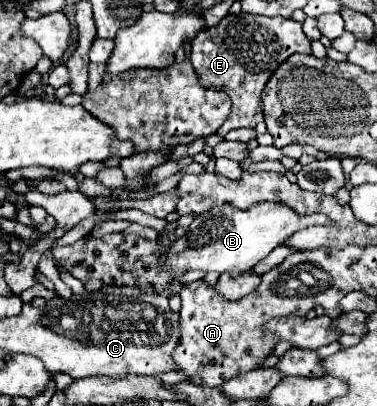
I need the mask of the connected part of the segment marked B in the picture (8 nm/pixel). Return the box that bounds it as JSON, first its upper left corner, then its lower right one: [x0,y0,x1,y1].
[161,203,333,273]

